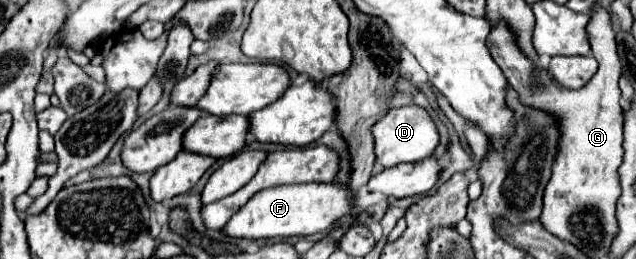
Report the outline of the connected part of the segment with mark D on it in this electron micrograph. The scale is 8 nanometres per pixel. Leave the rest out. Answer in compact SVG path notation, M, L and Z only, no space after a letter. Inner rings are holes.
M403 105L403 107L391 109L379 123L375 123L373 137L375 137L375 153L377 153L379 167L395 167L407 161L411 163L421 161L429 157L439 145L437 127L429 117L429 113L419 105Z

